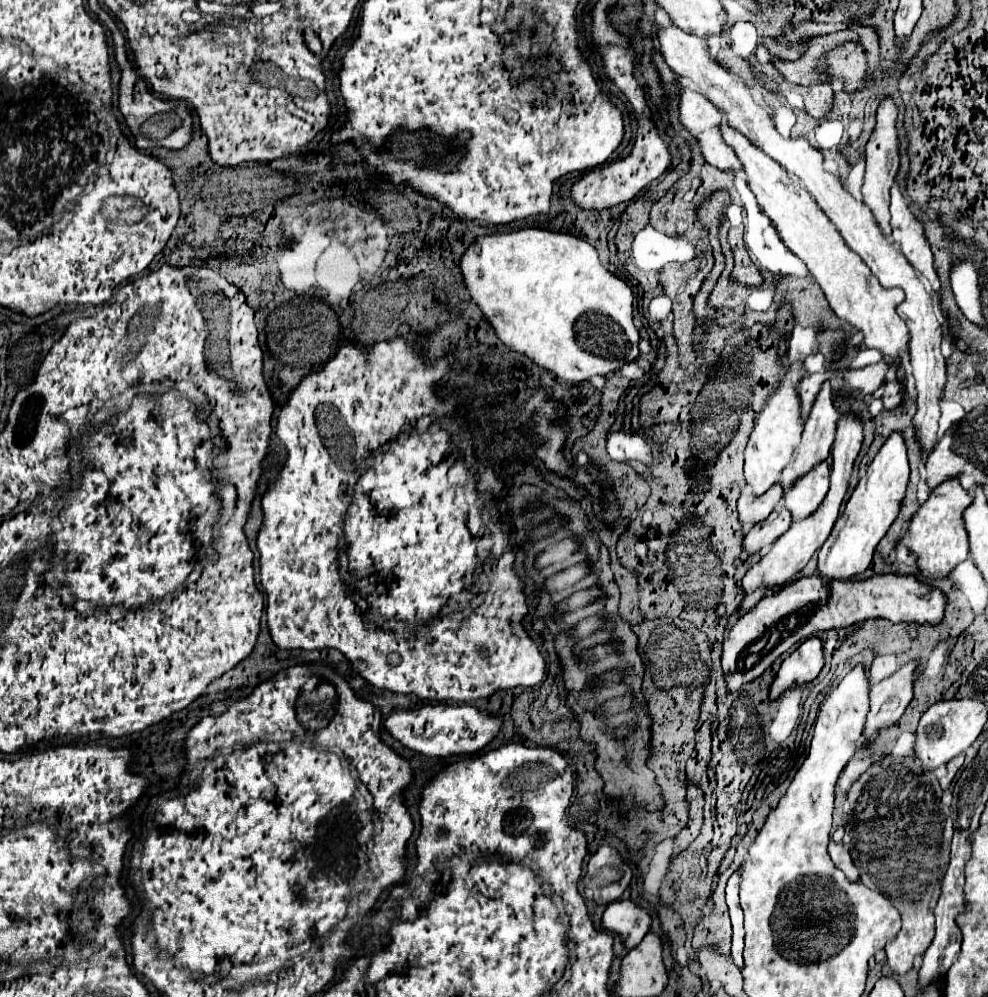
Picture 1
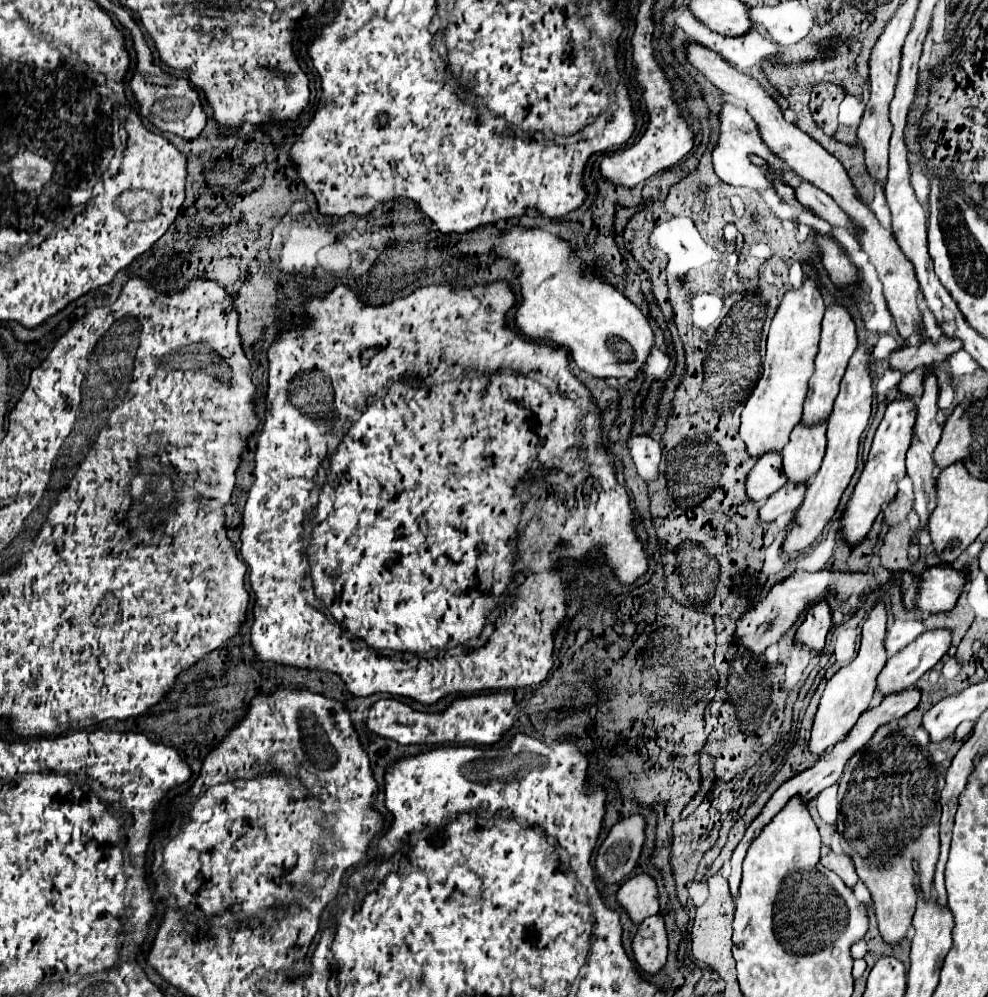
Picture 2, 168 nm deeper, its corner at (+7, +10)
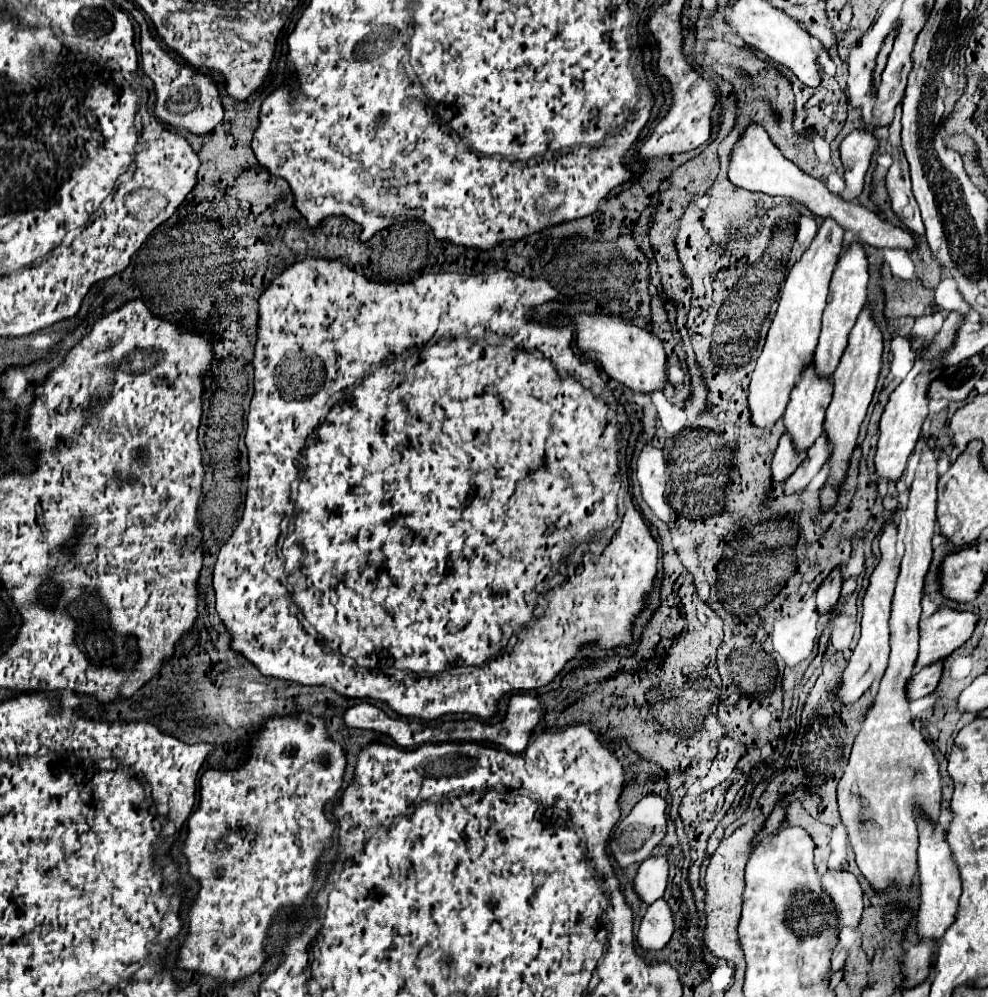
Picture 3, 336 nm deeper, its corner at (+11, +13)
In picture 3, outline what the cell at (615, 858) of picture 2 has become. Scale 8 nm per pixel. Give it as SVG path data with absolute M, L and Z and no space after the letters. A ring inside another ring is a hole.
M647 795L643 797L633 809L631 813L613 829L609 843L619 843L621 851L613 851L613 857L617 861L619 867L629 867L631 863L641 863L645 861L653 847L659 845L659 841L665 835L665 827L667 827L667 801L659 795Z

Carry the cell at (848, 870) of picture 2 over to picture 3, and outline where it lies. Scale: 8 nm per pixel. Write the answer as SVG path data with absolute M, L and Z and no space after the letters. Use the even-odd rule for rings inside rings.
M825 869L821 883L837 907L839 927L855 929L863 911L863 891L857 877L845 869Z

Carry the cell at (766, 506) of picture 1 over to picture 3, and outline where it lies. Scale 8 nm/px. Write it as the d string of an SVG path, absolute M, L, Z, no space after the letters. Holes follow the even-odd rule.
M783 435L779 439L779 445L777 445L773 461L771 461L771 481L783 483L797 469L797 465L803 459L805 459L805 453L797 453L791 445L789 435Z

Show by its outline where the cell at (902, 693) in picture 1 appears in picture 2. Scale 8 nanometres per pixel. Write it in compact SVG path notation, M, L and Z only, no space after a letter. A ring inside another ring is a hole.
M933 628L923 632L909 646L905 646L901 652L889 658L887 666L881 670L877 678L877 688L883 694L891 694L915 686L917 680L947 654L949 646L949 628Z

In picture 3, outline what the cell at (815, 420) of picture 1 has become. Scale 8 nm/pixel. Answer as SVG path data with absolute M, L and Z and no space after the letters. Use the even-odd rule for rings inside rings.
M853 243L839 259L831 285L829 285L829 297L827 297L827 307L823 313L821 337L815 349L815 357L813 357L815 373L819 377L831 377L835 373L835 365L839 365L839 357L843 355L843 349L847 347L847 337L857 321L857 315L861 313L867 301L867 281L869 281L869 271L867 271L865 251L861 249L859 243Z

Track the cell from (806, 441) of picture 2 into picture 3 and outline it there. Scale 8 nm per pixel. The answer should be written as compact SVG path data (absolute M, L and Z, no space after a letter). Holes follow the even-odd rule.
M813 365L803 373L803 377L797 381L795 389L791 391L791 401L787 405L787 411L783 415L783 423L787 429L787 435L791 437L795 451L807 451L817 437L823 433L823 421L825 421L825 411L827 405L831 403L831 393L833 393L833 385L831 379L821 379L815 375Z

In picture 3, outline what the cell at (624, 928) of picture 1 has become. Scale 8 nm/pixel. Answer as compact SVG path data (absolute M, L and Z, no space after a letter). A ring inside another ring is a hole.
M663 855L649 857L639 865L637 875L633 879L633 891L645 905L651 905L663 897L663 891L667 887L667 873L669 865Z

